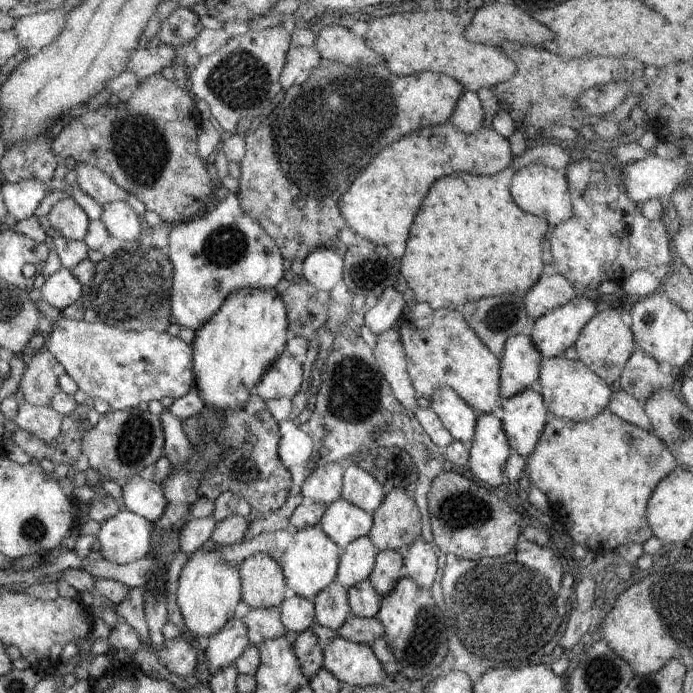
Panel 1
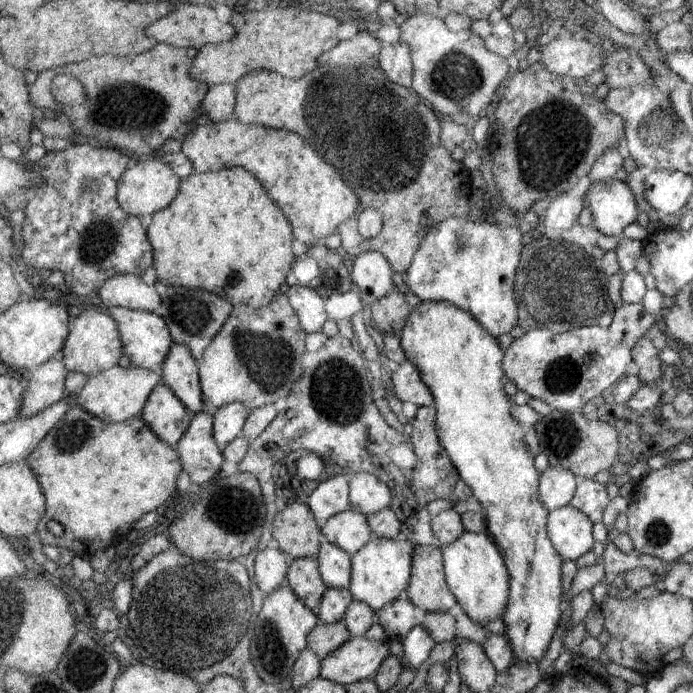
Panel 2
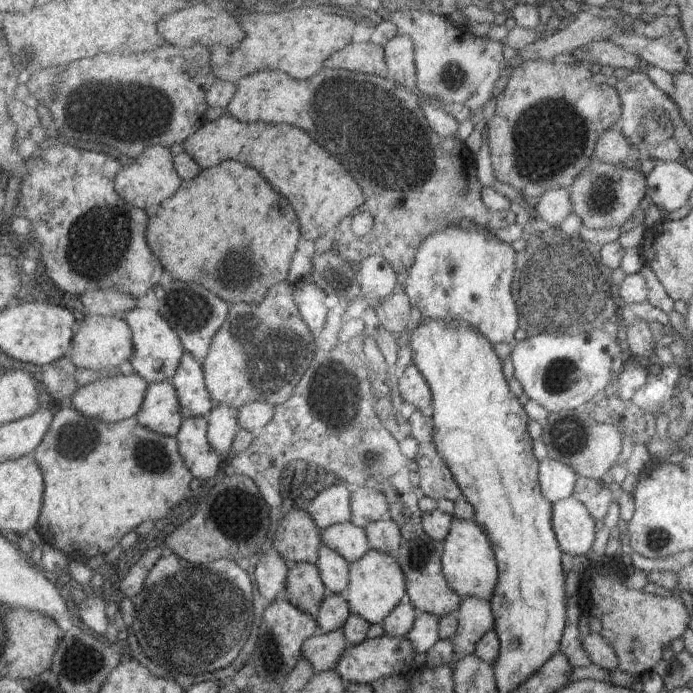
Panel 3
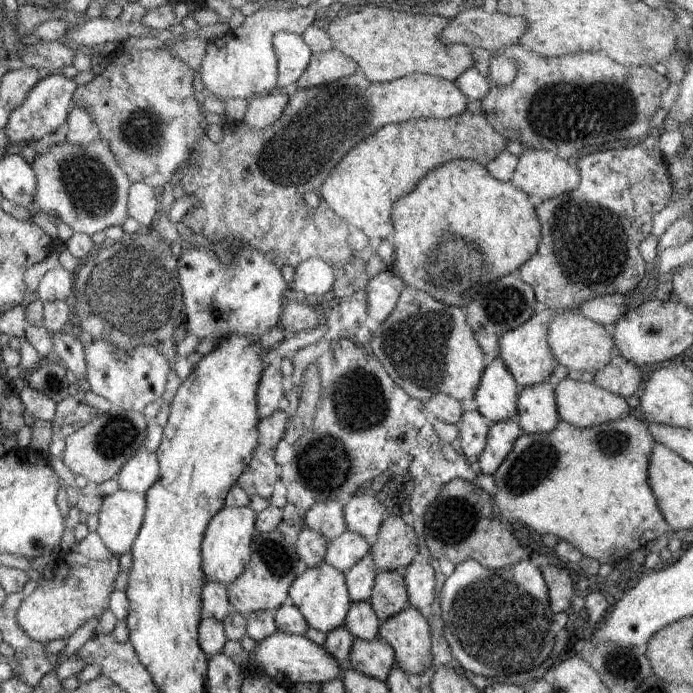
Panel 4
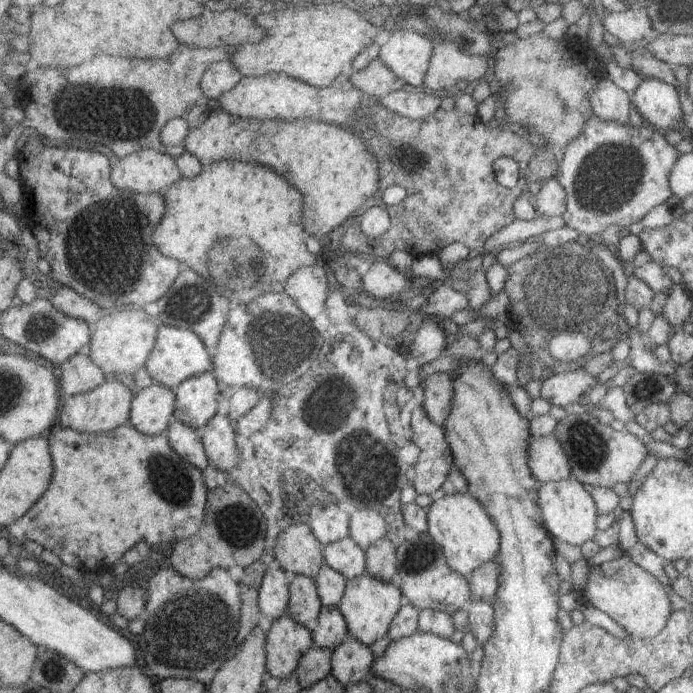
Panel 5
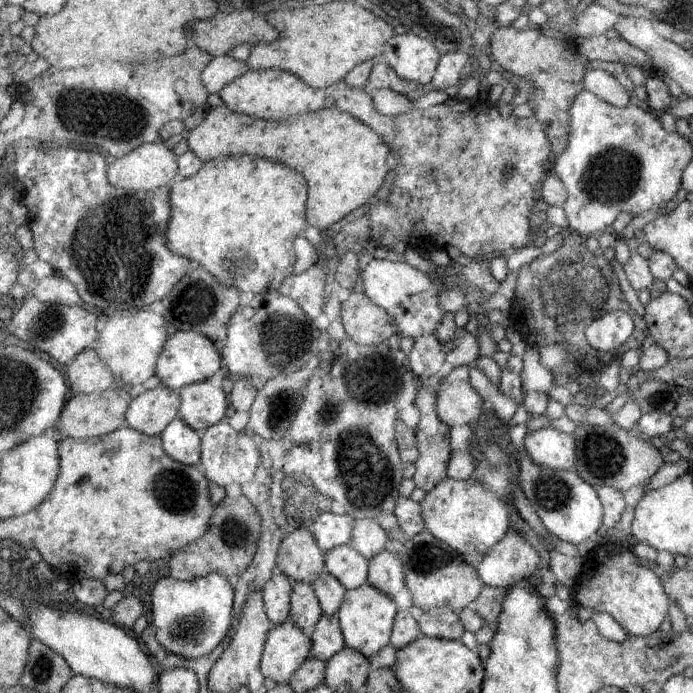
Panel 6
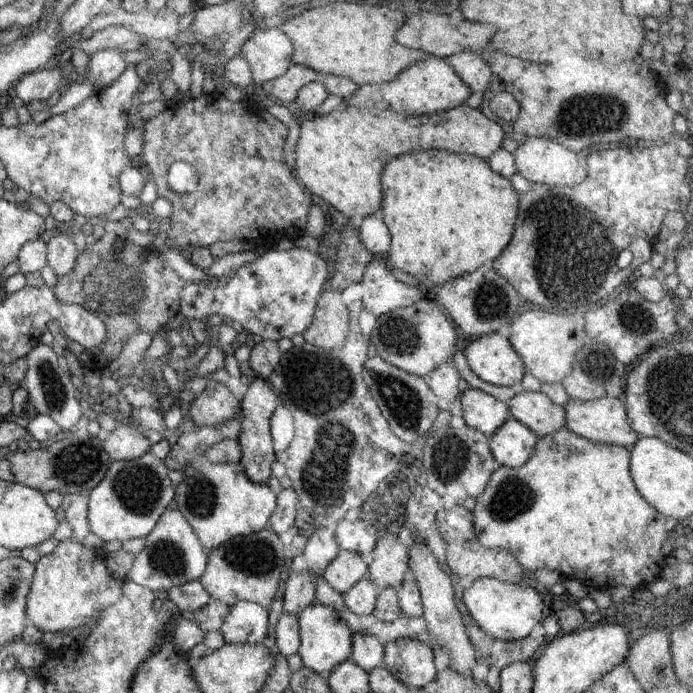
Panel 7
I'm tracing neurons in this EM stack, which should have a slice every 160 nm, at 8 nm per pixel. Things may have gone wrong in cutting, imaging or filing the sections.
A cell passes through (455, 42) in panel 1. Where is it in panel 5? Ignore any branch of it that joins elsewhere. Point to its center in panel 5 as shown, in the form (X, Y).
(313, 44)

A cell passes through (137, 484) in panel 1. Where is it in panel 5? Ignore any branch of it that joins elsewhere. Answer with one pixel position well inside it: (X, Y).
(547, 461)

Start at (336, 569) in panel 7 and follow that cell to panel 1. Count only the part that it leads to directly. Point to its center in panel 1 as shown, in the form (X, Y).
(343, 522)

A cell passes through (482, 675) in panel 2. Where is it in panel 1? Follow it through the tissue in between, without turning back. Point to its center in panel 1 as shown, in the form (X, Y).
(224, 648)

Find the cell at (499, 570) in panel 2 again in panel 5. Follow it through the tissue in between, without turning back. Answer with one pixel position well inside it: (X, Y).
(468, 536)

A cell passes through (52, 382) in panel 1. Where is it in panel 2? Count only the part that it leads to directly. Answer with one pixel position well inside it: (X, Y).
(650, 371)

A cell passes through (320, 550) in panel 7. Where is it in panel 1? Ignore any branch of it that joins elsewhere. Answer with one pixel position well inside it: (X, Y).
(324, 485)

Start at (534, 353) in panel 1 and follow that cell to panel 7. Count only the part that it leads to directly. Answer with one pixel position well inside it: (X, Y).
(482, 412)

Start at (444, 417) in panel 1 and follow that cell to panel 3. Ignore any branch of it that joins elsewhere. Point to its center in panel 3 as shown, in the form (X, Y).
(222, 424)

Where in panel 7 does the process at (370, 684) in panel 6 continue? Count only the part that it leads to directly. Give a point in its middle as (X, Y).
(311, 687)

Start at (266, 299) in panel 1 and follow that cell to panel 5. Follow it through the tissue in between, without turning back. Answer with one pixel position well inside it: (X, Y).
(487, 440)

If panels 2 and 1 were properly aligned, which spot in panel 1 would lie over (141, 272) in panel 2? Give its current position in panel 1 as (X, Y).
(551, 272)

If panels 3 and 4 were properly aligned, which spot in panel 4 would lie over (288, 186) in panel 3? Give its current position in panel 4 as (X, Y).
(404, 186)

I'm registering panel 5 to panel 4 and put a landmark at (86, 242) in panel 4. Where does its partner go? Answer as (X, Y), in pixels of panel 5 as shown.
(606, 242)

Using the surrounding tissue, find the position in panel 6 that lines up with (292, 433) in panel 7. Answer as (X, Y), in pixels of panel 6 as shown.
(400, 433)

